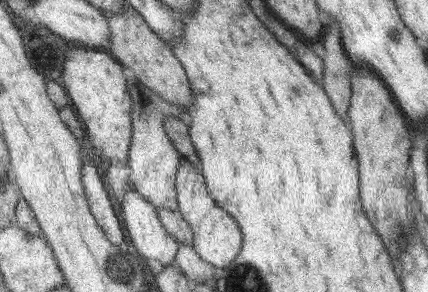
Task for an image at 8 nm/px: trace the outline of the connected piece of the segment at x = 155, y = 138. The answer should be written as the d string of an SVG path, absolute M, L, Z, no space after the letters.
M135 75L129 81L131 95L135 99L133 109L133 145L129 153L129 167L131 167L131 181L129 185L139 191L149 203L153 203L159 211L163 207L177 211L179 209L179 191L177 191L177 175L185 161L185 155L173 145L169 135L165 133L167 117L179 117L187 121L187 113L183 107L169 103L161 95L149 91L141 79Z

